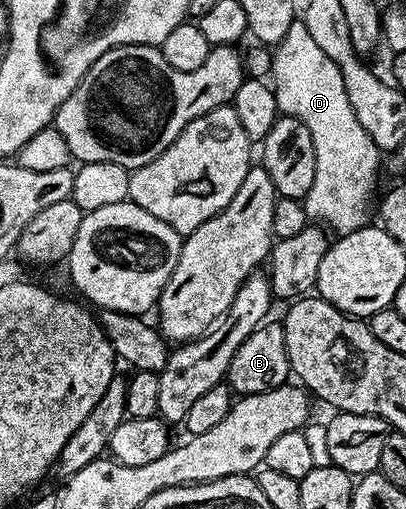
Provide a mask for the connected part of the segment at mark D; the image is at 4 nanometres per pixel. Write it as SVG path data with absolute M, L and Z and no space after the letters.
M302 19L289 25L285 39L274 48L271 73L275 76L273 88L280 114L301 119L305 127L309 127L309 135L313 135L313 151L315 152L315 170L313 171L313 187L303 196L303 206L308 218L320 226L326 227L335 237L344 237L353 231L362 229L368 224L367 212L372 212L371 196L375 193L375 180L379 177L379 157L381 150L373 139L369 139L369 131L361 127L357 115L353 115L353 103L349 103L349 95L345 91L345 79L341 79L340 68L333 63L329 55L312 39Z

